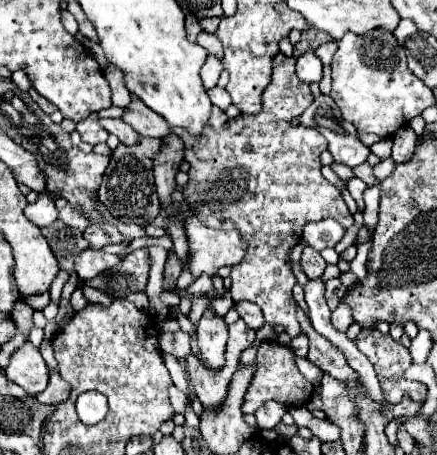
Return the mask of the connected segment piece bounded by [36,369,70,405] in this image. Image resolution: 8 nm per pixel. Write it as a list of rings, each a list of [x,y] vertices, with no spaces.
[[[52,369],[50,371],[50,383],[48,387],[36,395],[36,399],[44,405],[58,405],[60,401],[66,401],[70,395],[70,383],[66,383],[62,377],[60,377],[60,371],[58,369]]]

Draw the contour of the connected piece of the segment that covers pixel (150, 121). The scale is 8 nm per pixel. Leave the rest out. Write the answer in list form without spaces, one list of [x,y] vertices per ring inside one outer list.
[[[132,97],[132,103],[126,107],[126,113],[122,119],[144,137],[164,139],[170,133],[168,123],[158,113],[148,109],[138,97]]]

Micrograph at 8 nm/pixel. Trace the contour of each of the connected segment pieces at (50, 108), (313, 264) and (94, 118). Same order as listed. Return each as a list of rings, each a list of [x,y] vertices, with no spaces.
[[[30,89],[28,93],[30,93],[30,97],[40,105],[40,109],[42,109],[42,111],[44,111],[44,113],[54,121],[54,123],[60,123],[60,121],[64,119],[64,117],[62,117],[62,113],[56,109],[56,105],[52,105],[50,101],[44,101],[44,97],[40,97],[34,89]]]
[[[310,245],[304,247],[300,263],[302,263],[302,271],[304,271],[310,279],[318,279],[318,277],[324,273],[326,265],[328,265],[328,263],[322,259],[322,255],[320,255],[316,249],[312,249]]]
[[[90,113],[84,121],[80,121],[76,125],[76,131],[82,135],[82,141],[96,145],[96,143],[104,143],[108,139],[108,131],[100,125],[100,117],[98,113]]]

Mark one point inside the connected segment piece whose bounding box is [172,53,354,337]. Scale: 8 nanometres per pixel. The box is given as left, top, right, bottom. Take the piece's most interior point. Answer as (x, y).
(260, 173)

